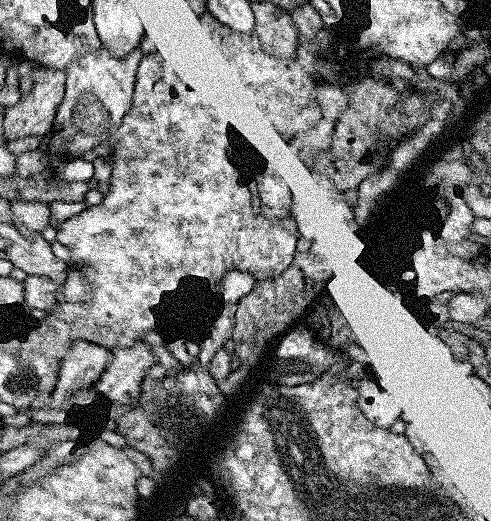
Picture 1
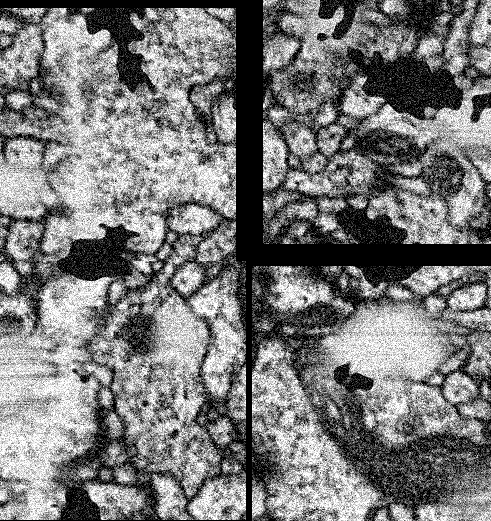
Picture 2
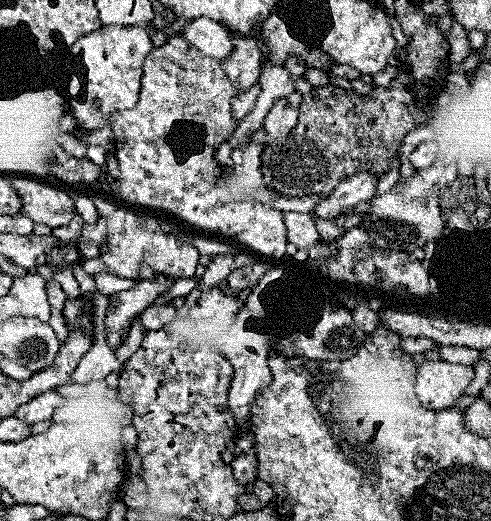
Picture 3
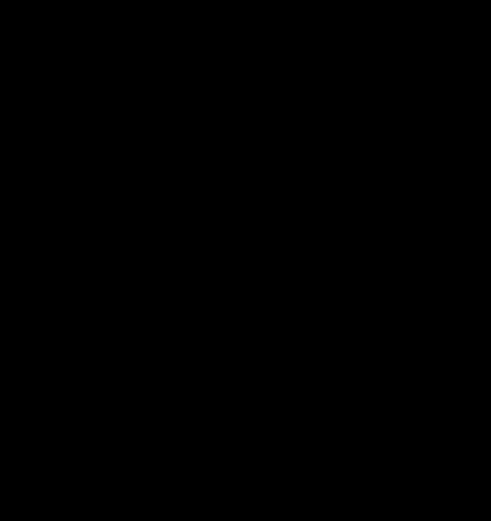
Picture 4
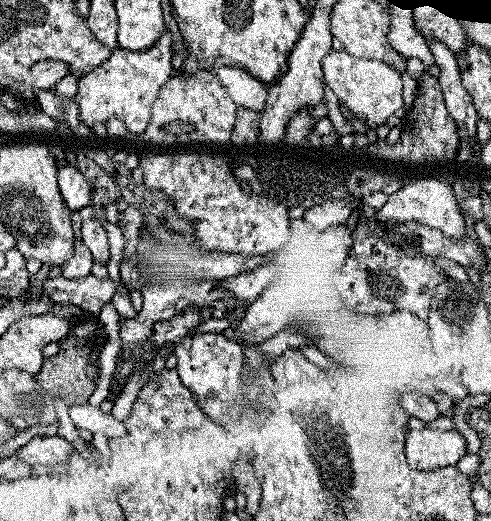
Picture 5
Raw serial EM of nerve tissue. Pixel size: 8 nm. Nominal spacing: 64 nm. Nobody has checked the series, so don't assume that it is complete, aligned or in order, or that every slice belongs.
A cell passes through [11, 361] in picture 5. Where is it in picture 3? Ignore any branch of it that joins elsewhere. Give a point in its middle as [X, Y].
[27, 297]

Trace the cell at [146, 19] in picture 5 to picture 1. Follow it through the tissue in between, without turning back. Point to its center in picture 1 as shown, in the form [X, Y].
[117, 16]

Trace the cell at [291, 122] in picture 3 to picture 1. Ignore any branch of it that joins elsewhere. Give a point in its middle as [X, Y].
[303, 151]

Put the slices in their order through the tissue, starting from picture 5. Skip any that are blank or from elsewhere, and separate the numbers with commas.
5, 3, 2, 1

